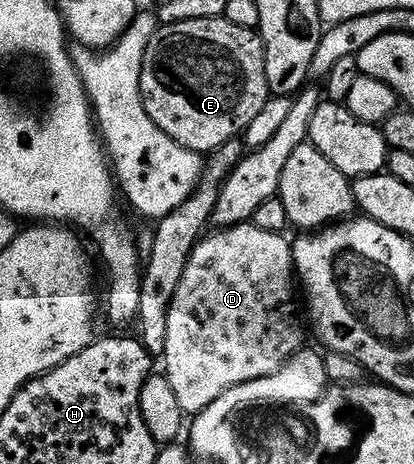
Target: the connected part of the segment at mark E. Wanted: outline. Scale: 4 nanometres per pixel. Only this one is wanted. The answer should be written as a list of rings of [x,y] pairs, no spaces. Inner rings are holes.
[[[221,16],[174,20],[173,23],[157,26],[156,31],[150,37],[150,41],[144,50],[142,69],[140,70],[140,89],[146,113],[150,115],[150,120],[154,121],[159,129],[162,129],[163,133],[172,137],[178,145],[182,145],[188,150],[199,153],[206,153],[206,151],[208,151],[207,153],[215,152],[217,147],[221,147],[226,141],[235,139],[243,133],[270,98],[270,92],[266,85],[266,69],[264,68],[264,43],[260,40],[259,34],[253,28],[232,24],[230,20]]]

